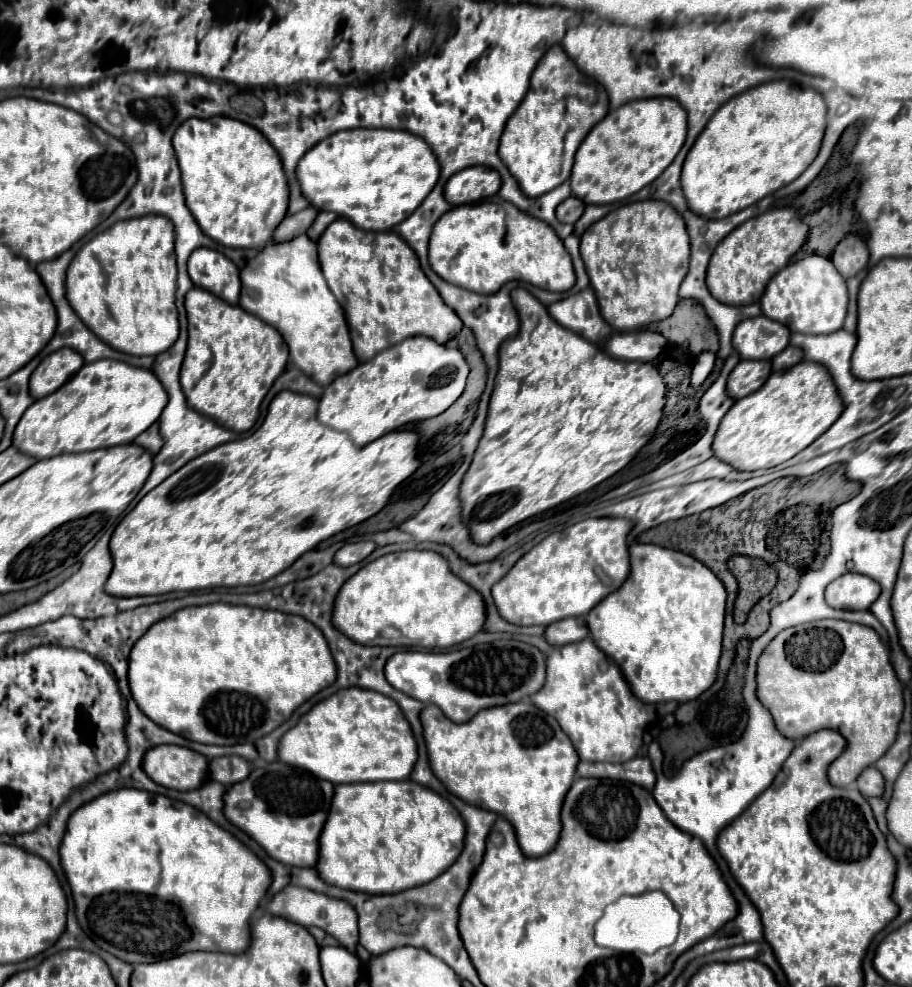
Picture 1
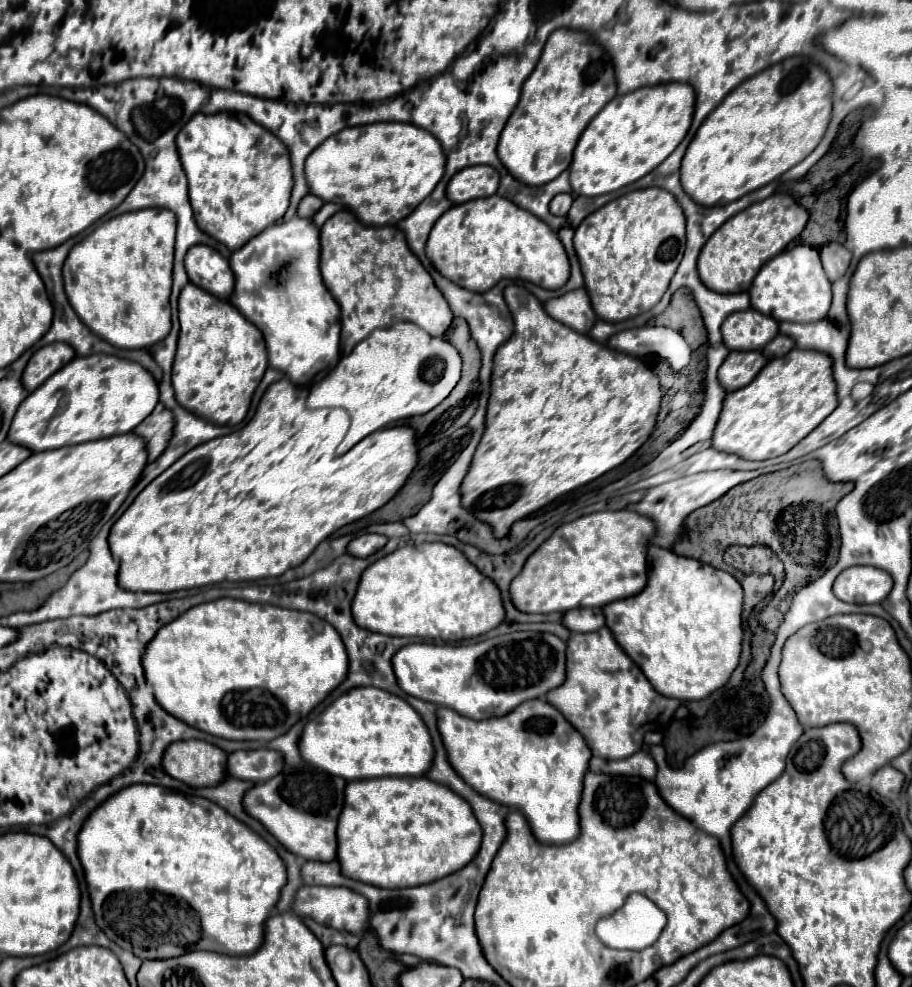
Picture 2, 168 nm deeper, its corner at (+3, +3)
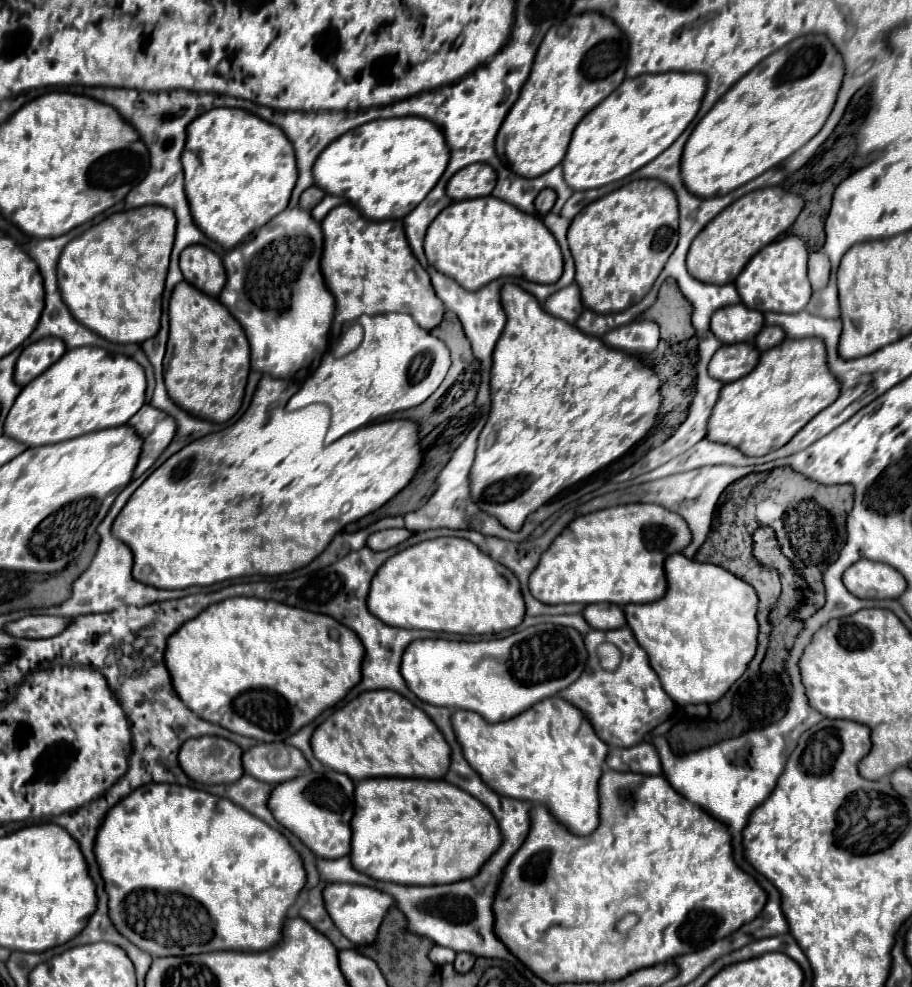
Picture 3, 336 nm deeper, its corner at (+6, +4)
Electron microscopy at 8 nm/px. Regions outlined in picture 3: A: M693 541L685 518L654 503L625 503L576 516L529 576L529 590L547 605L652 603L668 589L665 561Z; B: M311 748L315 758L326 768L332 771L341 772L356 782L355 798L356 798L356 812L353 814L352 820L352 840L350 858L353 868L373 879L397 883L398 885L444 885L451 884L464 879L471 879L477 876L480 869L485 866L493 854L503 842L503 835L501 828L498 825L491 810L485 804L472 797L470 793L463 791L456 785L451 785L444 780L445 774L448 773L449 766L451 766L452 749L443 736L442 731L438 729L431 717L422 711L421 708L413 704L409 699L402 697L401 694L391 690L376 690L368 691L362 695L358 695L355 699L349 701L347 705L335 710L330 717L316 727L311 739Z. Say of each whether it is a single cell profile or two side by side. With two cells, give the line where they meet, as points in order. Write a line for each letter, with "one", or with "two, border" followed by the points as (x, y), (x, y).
A: one
B: two, border (443, 779), (388, 776), (364, 778), (357, 783)

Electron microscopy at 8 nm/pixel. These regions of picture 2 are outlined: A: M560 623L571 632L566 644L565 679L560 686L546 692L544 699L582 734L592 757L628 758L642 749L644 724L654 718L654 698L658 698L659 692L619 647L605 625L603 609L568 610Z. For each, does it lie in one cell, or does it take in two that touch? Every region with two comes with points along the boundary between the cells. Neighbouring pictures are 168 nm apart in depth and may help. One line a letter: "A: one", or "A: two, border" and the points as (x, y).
A: two, border (605, 625), (589, 632), (571, 633)

